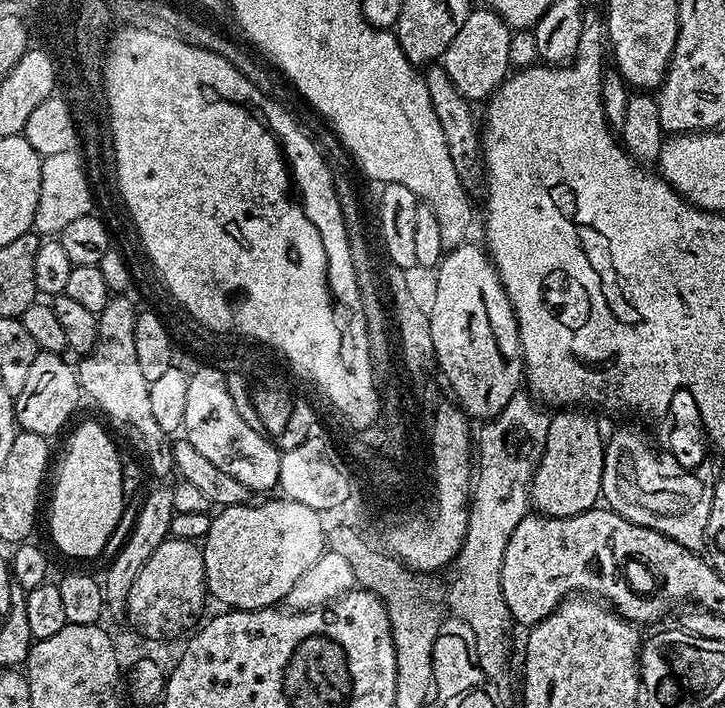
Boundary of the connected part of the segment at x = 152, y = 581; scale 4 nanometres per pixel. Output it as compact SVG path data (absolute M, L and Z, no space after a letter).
M169 538L146 558L142 570L138 570L138 578L134 578L134 586L130 586L126 620L152 640L168 640L179 632L187 633L197 623L196 615L203 610L204 600L206 585L201 545Z

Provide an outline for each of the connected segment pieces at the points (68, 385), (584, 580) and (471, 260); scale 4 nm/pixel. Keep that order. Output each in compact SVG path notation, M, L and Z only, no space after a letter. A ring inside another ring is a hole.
M37 351L34 362L30 365L26 383L22 385L22 394L14 398L19 431L52 438L55 437L55 432L63 433L69 427L68 419L75 414L76 407L79 406L80 400L82 401L82 393L75 367L71 363L68 365L64 359L59 352Z
M607 506L591 508L577 516L558 518L557 516L542 516L527 514L514 526L514 534L510 534L510 542L506 542L506 554L502 558L500 577L502 578L502 594L508 607L508 612L517 625L531 626L546 618L565 598L573 594L587 594L607 602L624 620L630 620L637 626L652 624L670 612L670 606L659 594L639 596L628 585L624 577L625 565L615 561L611 553L611 545L616 543L623 534L630 531L628 521Z
M465 242L451 249L435 269L437 294L434 312L429 315L430 335L433 338L433 352L436 355L435 367L440 368L441 374L444 375L444 380L452 391L451 399L465 416L473 421L487 422L499 415L521 387L524 357L520 354L516 315L508 295L504 292L500 274L492 265L487 251L479 243L478 245L472 243ZM488 312L500 312L500 320L504 323L504 356L500 353L500 340L492 329L492 316Z

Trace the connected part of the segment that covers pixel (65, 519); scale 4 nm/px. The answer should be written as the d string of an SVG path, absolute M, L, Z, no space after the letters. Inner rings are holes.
M84 420L74 428L67 433L64 457L52 488L52 540L68 556L96 558L124 513L122 452L116 449L111 434L98 421Z

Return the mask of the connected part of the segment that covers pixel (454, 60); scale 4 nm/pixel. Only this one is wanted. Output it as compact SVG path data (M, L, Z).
M473 7L468 13L462 30L454 34L454 42L444 51L442 67L450 74L450 82L469 102L487 101L488 97L504 83L510 72L510 38L513 29L497 12L489 8Z

